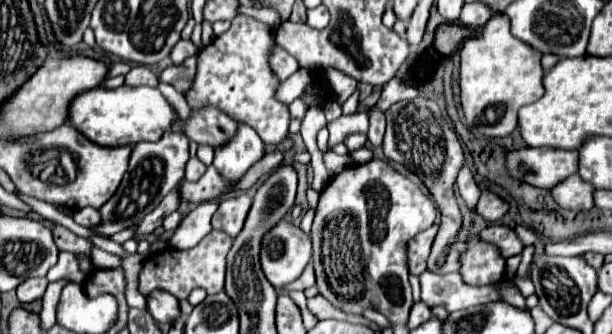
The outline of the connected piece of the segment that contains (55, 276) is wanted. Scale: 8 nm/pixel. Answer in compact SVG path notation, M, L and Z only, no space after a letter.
M62 251L58 263L48 271L46 277L48 277L48 281L60 281L60 279L66 279L66 281L74 281L74 283L84 283L88 275L80 269L78 257L76 257L74 253Z

